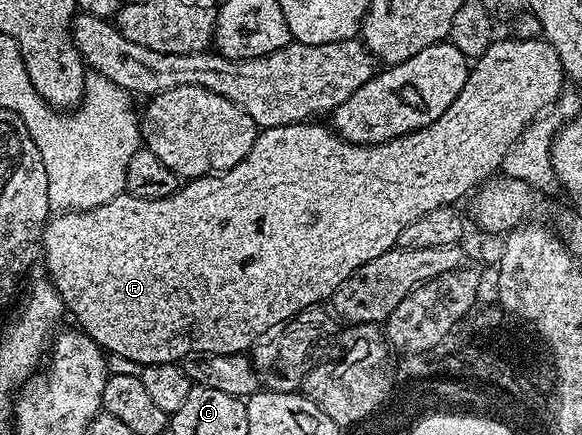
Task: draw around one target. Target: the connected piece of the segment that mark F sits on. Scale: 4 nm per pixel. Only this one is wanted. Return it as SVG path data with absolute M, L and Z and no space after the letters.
M544 37L508 38L494 38L488 49L470 66L467 81L463 89L459 89L459 97L451 101L447 113L443 113L439 121L418 131L382 143L349 143L341 138L332 126L325 124L324 127L323 124L317 123L321 121L266 127L258 130L247 157L243 157L239 165L216 175L205 175L201 179L182 182L177 191L167 197L140 199L122 193L95 209L54 214L45 224L39 243L43 251L45 247L45 267L49 270L47 278L57 290L57 296L61 298L64 310L68 314L69 311L73 314L73 319L77 322L74 324L86 335L91 336L102 351L109 355L127 357L127 361L135 361L142 365L176 363L186 359L188 355L240 355L248 352L257 343L260 335L267 333L267 329L293 319L299 312L309 307L324 304L333 292L339 289L339 285L343 285L343 281L347 281L347 277L351 277L351 273L359 269L359 265L367 265L367 261L375 261L379 253L387 253L392 247L396 247L399 233L403 233L403 229L407 229L407 225L411 225L415 217L423 217L423 213L431 213L431 209L460 204L459 201L465 194L468 196L470 192L502 170L507 153L513 148L518 137L524 133L525 126L550 105L556 103L558 95L563 90L559 53L551 49L551 45Z

